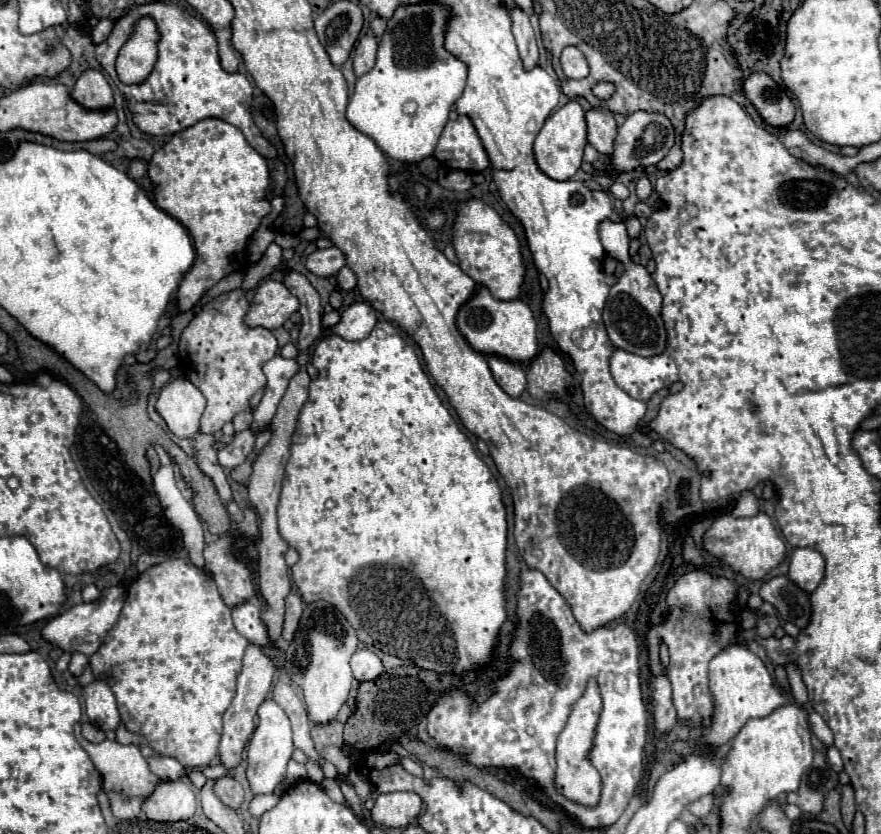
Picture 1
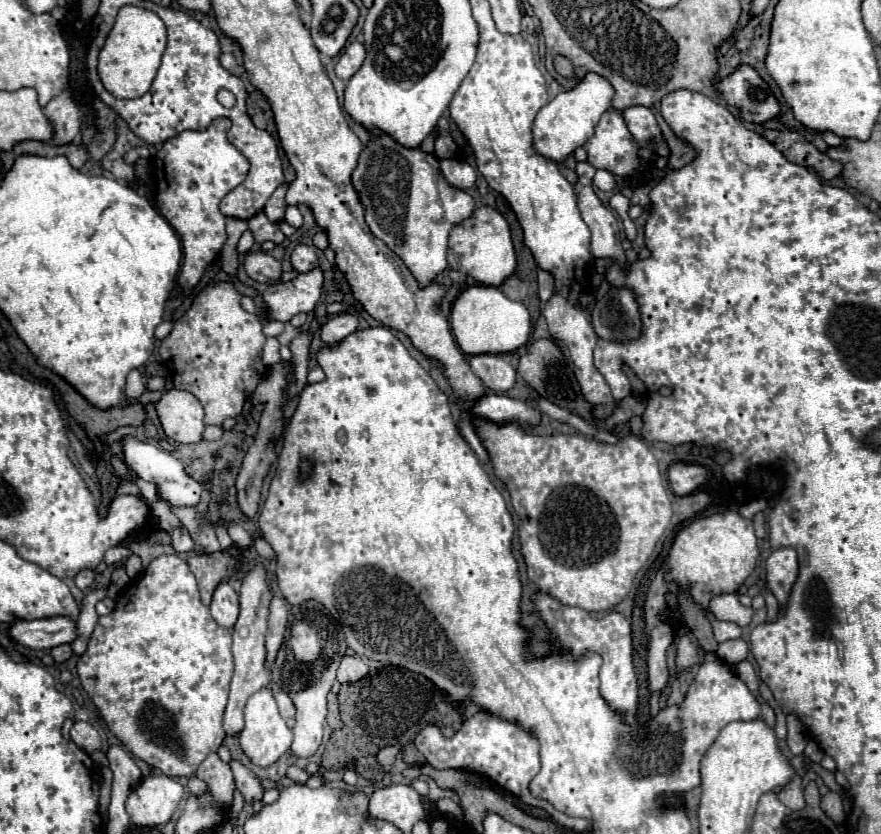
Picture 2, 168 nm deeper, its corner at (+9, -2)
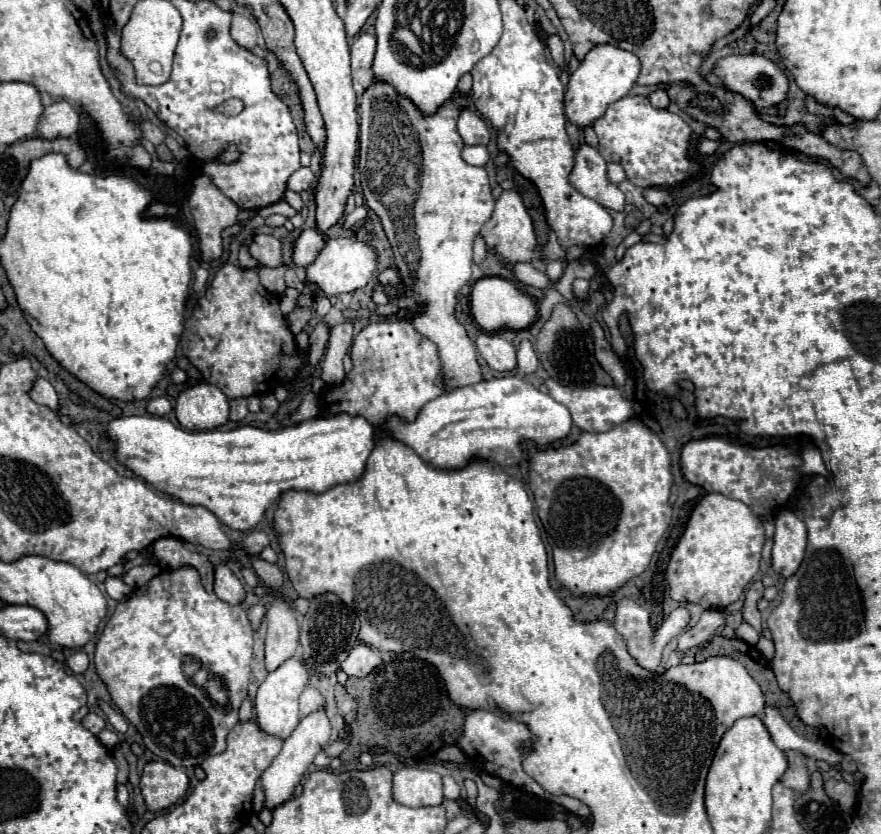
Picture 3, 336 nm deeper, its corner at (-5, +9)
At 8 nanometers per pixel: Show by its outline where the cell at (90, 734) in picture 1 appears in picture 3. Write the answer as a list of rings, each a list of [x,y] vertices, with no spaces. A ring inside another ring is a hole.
[[[88,713],[88,715],[82,719],[82,725],[84,725],[92,735],[98,735],[98,733],[104,729],[106,721],[104,721],[100,715],[96,715],[96,713]]]

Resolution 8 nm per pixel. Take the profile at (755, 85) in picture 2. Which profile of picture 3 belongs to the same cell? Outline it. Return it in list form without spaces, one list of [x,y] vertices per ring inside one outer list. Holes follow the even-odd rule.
[[[728,55],[728,57],[722,57],[716,61],[712,73],[718,75],[720,79],[724,73],[724,79],[722,79],[724,87],[728,91],[740,93],[744,99],[752,101],[756,105],[756,109],[778,105],[780,101],[786,99],[786,93],[788,93],[788,79],[786,79],[784,71],[774,61],[770,61],[762,55]]]

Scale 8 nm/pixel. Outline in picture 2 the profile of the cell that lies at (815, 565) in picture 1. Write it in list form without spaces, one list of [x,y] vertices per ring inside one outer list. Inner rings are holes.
[[[778,548],[770,554],[766,562],[768,588],[776,596],[780,610],[786,610],[792,586],[798,578],[798,570],[800,570],[800,564],[794,548]]]

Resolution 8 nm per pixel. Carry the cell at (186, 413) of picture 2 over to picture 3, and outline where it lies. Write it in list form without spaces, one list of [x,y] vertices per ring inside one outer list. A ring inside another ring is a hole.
[[[198,383],[178,395],[174,411],[184,429],[200,431],[224,425],[230,415],[230,405],[216,385]]]

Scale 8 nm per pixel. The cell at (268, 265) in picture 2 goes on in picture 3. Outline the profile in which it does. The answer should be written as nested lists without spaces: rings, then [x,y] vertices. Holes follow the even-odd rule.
[[[254,235],[252,243],[248,245],[248,253],[264,267],[282,265],[282,245],[272,235]]]

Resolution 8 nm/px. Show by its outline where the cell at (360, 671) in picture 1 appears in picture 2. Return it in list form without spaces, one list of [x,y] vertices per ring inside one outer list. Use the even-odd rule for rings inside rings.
[[[344,656],[338,668],[338,682],[358,682],[368,674],[368,666],[362,658],[356,656]]]

